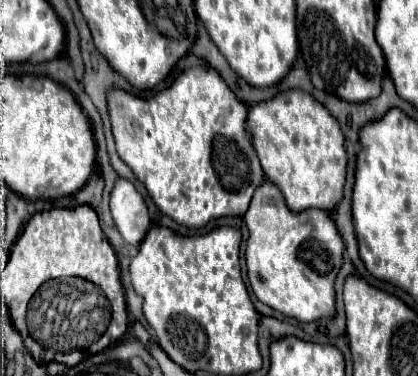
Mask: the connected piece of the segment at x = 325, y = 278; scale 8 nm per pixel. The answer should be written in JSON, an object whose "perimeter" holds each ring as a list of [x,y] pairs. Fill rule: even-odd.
{"perimeter":[[[263,181],[251,199],[247,213],[243,215],[243,221],[249,229],[245,263],[247,263],[247,275],[249,275],[249,283],[251,283],[255,297],[261,303],[269,305],[271,309],[283,313],[285,317],[293,317],[299,321],[317,321],[321,317],[333,315],[335,313],[333,285],[335,285],[335,275],[341,267],[343,239],[331,215],[323,209],[309,209],[309,211],[293,213],[287,209],[279,187],[273,185],[271,181]]]}

